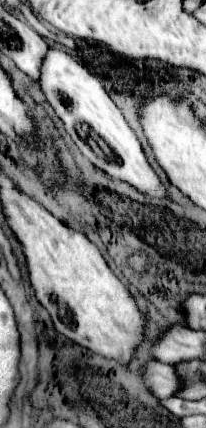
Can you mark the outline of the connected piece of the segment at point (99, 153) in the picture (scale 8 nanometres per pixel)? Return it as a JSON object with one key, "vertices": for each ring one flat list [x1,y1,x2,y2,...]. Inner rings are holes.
{"vertices":[[49,49,45,61,41,63,39,87,47,103,55,111,55,115,63,121,63,127,71,137,71,141,97,169,105,171,113,179,127,181,129,185,133,185,145,195,159,199,167,195,159,177,147,163,141,143,137,141,135,133,127,125,123,113,111,101,101,81,93,73,89,73,89,69,83,63,79,63,75,57,71,57,61,49]]}

